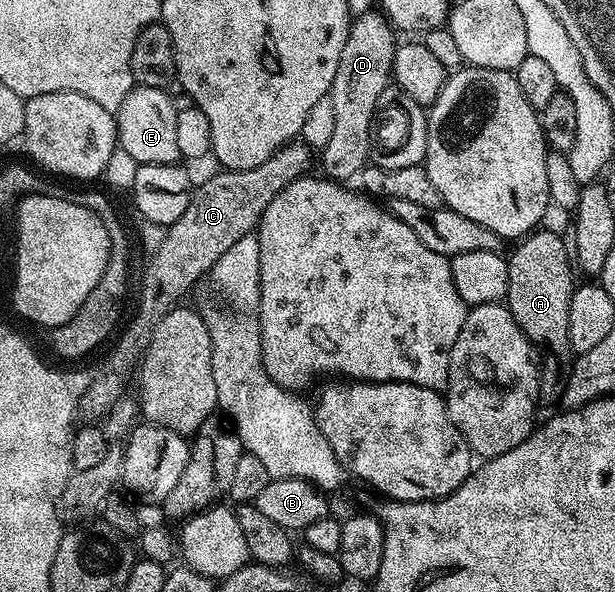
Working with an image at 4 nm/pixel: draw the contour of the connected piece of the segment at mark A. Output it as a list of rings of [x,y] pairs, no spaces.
[[[535,230],[525,236],[515,246],[519,247],[509,252],[508,293],[504,305],[531,344],[543,343],[560,362],[569,364],[572,352],[568,337],[568,305],[572,305],[572,292],[576,286],[575,268],[572,266],[567,240],[565,243],[556,232],[542,230]]]

